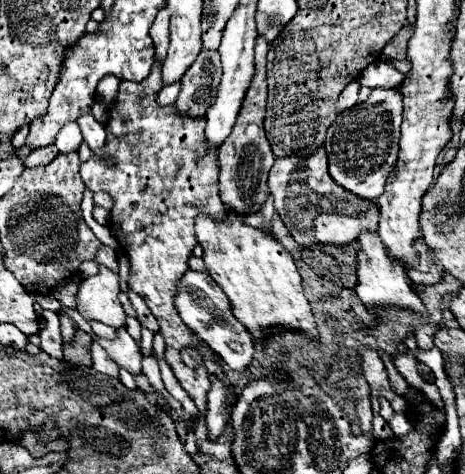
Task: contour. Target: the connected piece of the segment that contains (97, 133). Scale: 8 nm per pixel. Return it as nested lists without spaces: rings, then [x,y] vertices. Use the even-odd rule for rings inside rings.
[[[83,113],[77,119],[77,123],[79,123],[79,127],[83,131],[83,137],[85,137],[85,143],[91,147],[91,151],[97,153],[101,159],[109,161],[109,165],[113,165],[113,159],[105,153],[105,139],[107,139],[105,127],[101,123],[97,123],[91,113]]]

